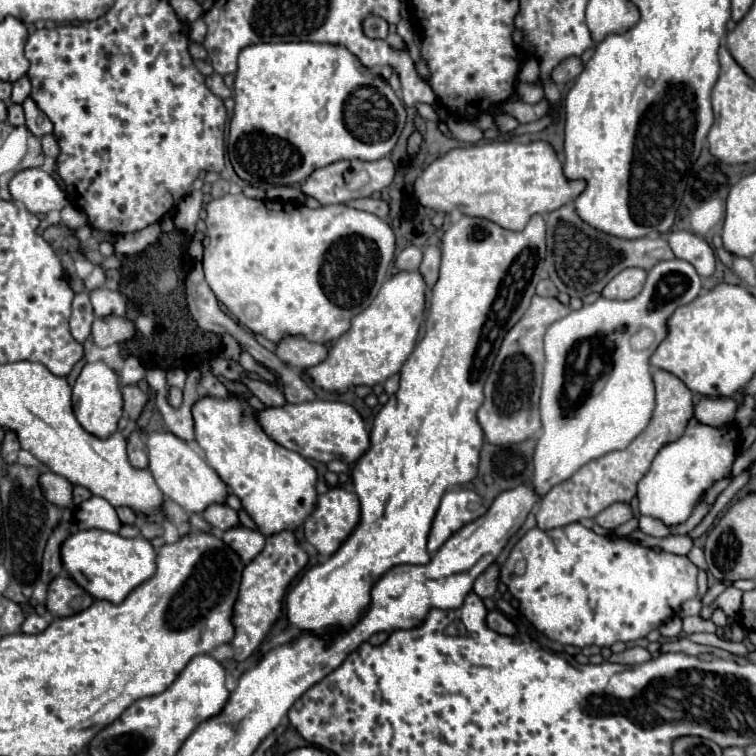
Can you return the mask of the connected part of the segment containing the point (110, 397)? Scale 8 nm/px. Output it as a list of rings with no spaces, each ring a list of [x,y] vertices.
[[[104,361],[86,363],[80,371],[74,389],[72,389],[72,405],[78,423],[92,435],[104,439],[118,429],[118,419],[122,415],[122,393],[120,393],[120,379],[118,373],[108,367]]]

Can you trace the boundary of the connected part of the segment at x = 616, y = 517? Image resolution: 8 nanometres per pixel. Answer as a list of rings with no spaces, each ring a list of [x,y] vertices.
[[[614,503],[610,507],[606,507],[600,515],[596,515],[596,523],[606,527],[606,529],[614,529],[622,523],[626,523],[628,519],[632,519],[632,507],[630,503]]]

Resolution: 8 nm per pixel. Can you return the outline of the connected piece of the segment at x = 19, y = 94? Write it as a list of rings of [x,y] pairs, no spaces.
[[[24,75],[24,77],[20,77],[18,81],[14,81],[12,101],[14,101],[14,103],[22,103],[28,95],[30,95],[30,79],[28,79],[28,75]]]

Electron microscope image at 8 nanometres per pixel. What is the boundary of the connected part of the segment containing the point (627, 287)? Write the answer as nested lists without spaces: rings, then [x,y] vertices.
[[[628,267],[620,271],[602,291],[606,299],[632,299],[636,297],[646,281],[646,271],[638,267]]]

